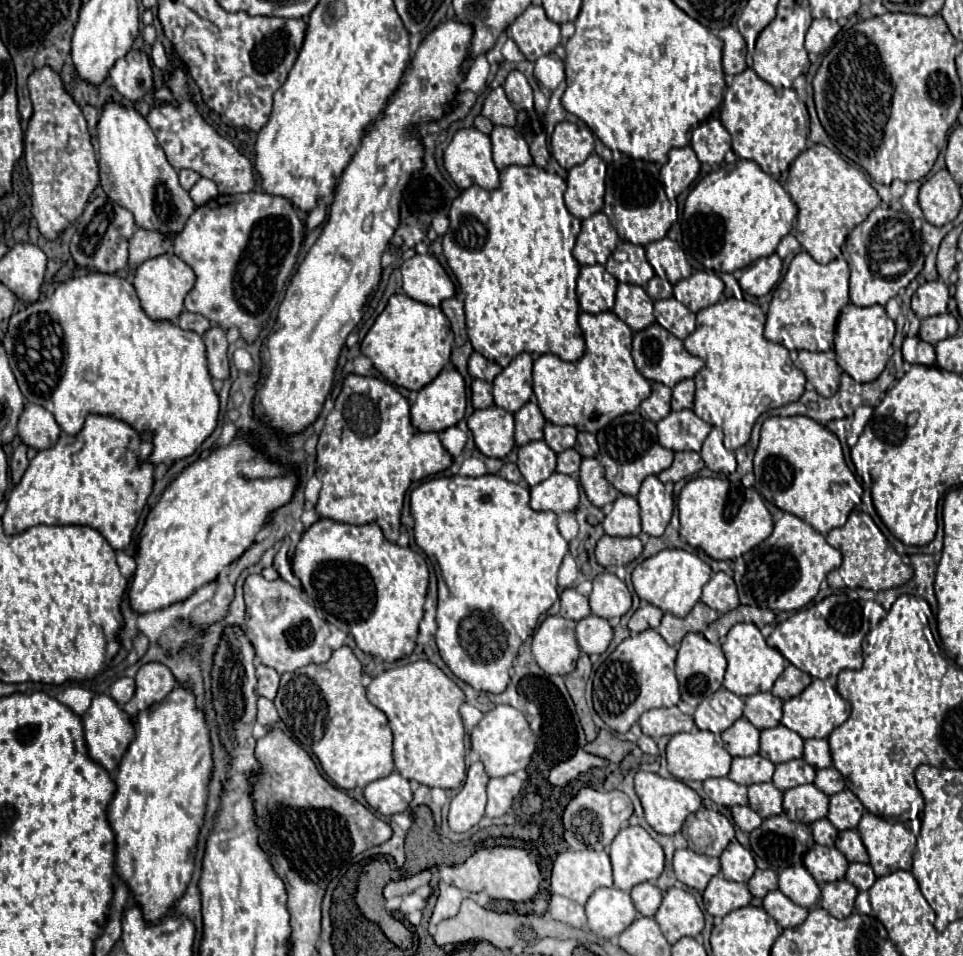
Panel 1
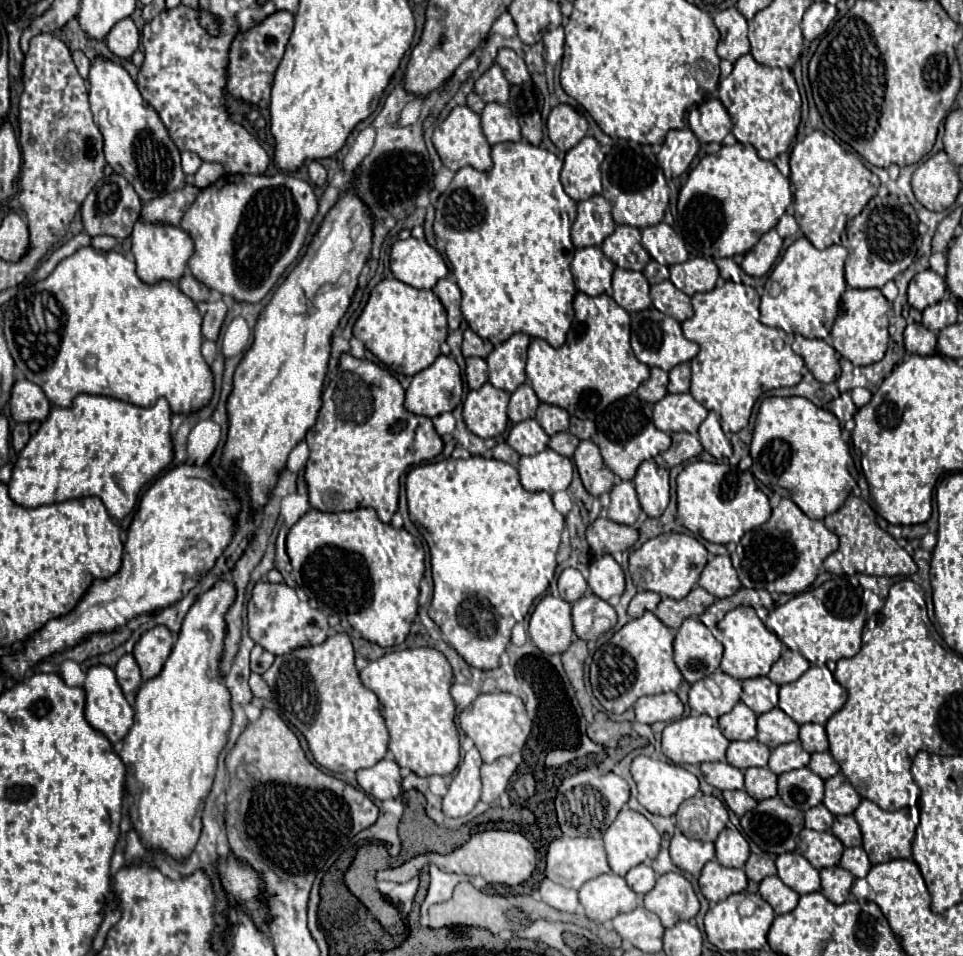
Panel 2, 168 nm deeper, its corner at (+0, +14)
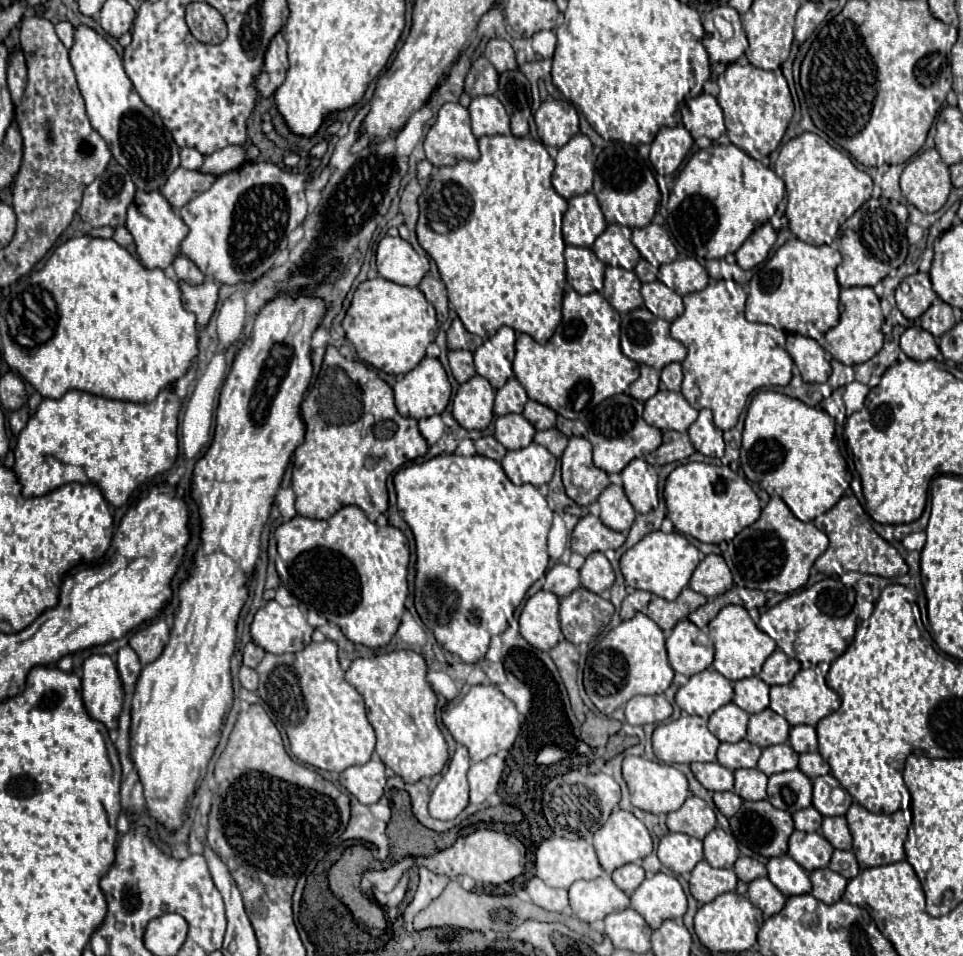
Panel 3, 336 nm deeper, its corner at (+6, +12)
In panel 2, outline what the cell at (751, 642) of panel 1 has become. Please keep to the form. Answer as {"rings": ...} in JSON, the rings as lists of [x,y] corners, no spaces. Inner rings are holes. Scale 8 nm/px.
{"rings":[[[739,606],[731,612],[725,614],[725,618],[719,622],[719,632],[721,632],[721,644],[725,646],[723,660],[721,660],[721,670],[737,680],[747,680],[747,678],[757,678],[757,676],[767,676],[771,666],[779,660],[783,644],[779,638],[765,628],[765,624],[757,618],[755,610],[751,606]]]}

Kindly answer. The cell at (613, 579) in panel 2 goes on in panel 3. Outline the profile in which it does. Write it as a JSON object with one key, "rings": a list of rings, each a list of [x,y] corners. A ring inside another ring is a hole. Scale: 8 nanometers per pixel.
{"rings":[[[603,552],[589,554],[579,574],[581,574],[581,586],[595,594],[601,594],[603,590],[611,588],[615,582],[615,572]]]}

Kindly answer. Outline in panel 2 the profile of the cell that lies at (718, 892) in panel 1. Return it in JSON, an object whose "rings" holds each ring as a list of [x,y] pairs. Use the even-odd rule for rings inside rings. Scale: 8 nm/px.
{"rings":[[[711,860],[699,876],[699,888],[709,902],[721,902],[731,894],[743,892],[747,888],[747,876],[741,868],[727,868]]]}

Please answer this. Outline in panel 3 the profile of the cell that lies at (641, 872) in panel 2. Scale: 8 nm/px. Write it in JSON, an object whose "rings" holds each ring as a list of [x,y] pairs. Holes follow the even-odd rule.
{"rings":[[[625,864],[617,868],[611,878],[625,894],[631,894],[641,884],[641,880],[645,880],[645,870],[639,864]]]}

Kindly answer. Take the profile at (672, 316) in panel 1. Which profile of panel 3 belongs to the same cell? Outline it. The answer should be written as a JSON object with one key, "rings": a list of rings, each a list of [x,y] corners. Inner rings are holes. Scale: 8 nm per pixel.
{"rings":[[[655,280],[655,282],[649,282],[649,284],[643,284],[641,286],[641,294],[643,294],[643,300],[645,300],[645,306],[657,316],[657,318],[663,318],[663,320],[669,320],[673,322],[677,316],[681,316],[683,312],[683,302],[681,302],[681,296],[667,288],[663,282]]]}

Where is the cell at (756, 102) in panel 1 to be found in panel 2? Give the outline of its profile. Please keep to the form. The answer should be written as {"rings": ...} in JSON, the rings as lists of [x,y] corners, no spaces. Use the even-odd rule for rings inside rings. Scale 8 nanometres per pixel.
{"rings":[[[745,54],[735,62],[733,72],[727,78],[721,80],[719,100],[723,102],[723,106],[727,108],[731,120],[733,120],[733,136],[741,144],[749,142],[763,160],[773,160],[781,152],[789,150],[793,138],[797,136],[797,128],[799,128],[799,122],[801,122],[801,96],[799,96],[799,88],[795,84],[795,78],[793,78],[791,70],[767,68],[767,66],[755,62],[755,58],[751,54]]]}

